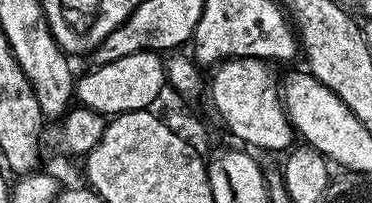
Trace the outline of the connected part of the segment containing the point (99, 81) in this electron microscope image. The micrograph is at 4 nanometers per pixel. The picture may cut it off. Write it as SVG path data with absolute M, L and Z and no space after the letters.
M148 51L125 55L121 59L104 61L94 66L96 69L88 71L84 77L80 76L75 82L75 97L78 104L85 109L98 109L104 115L118 115L120 113L132 113L138 109L150 110L151 105L159 97L163 85L165 89L165 61L158 52Z

